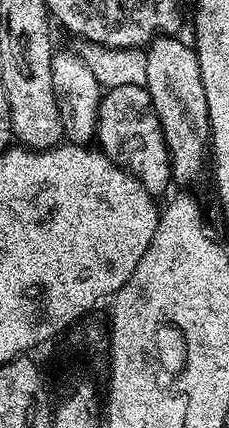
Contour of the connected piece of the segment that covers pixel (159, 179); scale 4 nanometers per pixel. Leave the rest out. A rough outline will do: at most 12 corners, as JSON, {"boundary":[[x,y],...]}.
{"boundary":[[151,93],[102,94],[95,139],[161,197],[173,174]]}

